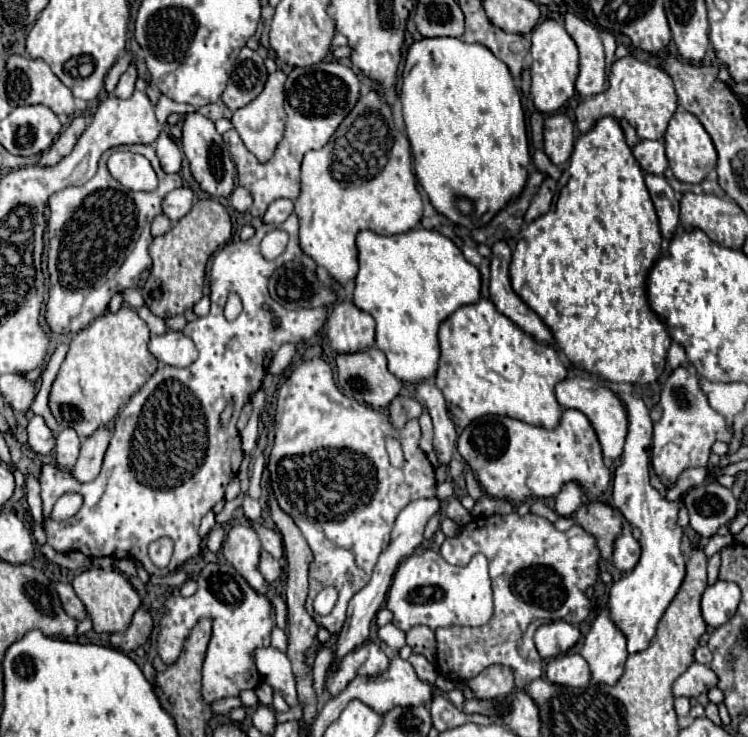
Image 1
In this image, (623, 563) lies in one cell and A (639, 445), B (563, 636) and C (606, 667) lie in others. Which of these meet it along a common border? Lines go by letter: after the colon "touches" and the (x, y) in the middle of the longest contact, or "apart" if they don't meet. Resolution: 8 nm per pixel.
A: touches (639, 557)
B: apart
C: apart

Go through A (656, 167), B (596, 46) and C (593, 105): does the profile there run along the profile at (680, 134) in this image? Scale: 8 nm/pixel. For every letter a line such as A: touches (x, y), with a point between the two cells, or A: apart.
A: touches (665, 154)
B: apart
C: touches (667, 123)

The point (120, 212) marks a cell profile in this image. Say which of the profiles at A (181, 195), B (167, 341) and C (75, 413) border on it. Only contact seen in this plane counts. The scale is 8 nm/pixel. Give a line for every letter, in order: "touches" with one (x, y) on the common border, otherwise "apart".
A: touches (165, 195)
B: apart
C: touches (88, 324)

